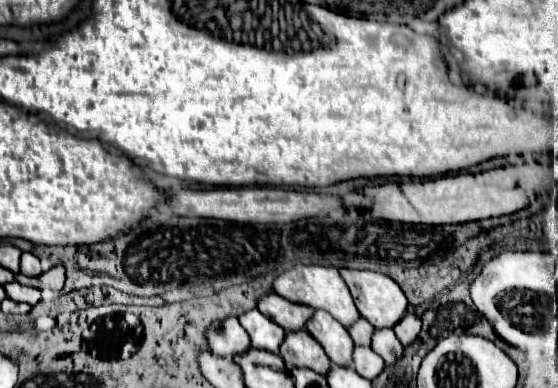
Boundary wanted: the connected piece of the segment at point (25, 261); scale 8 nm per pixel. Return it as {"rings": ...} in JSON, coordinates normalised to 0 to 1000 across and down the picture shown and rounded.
{"rings":[[[39,652],[39,668],[36,668],[36,704],[50,709],[50,714],[75,709],[75,693],[72,693],[72,673],[68,673],[68,662],[57,657],[57,652]]]}

